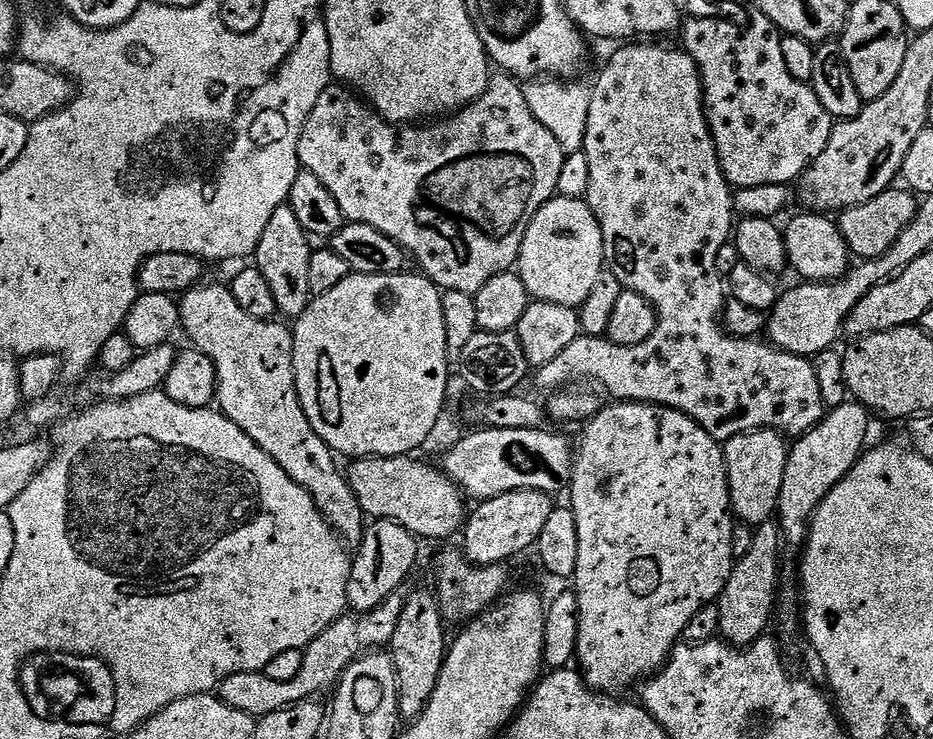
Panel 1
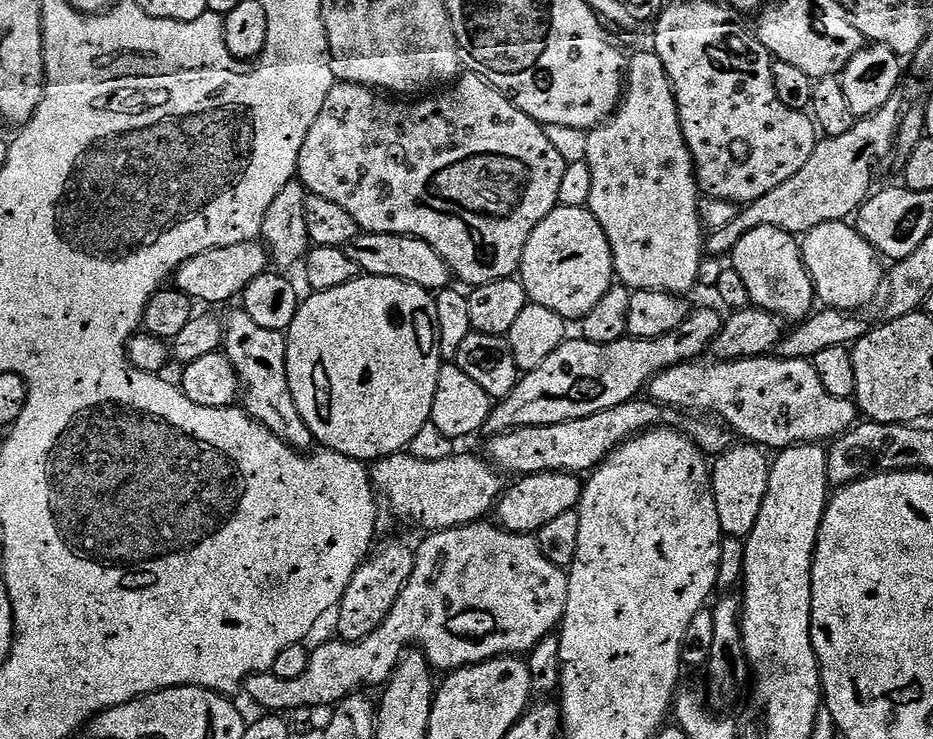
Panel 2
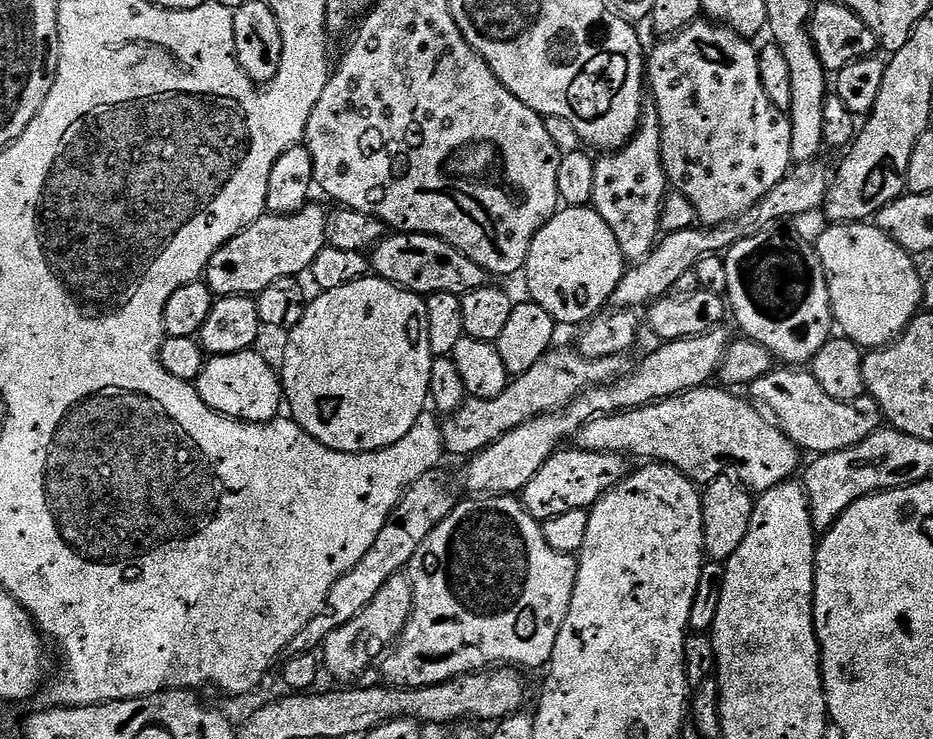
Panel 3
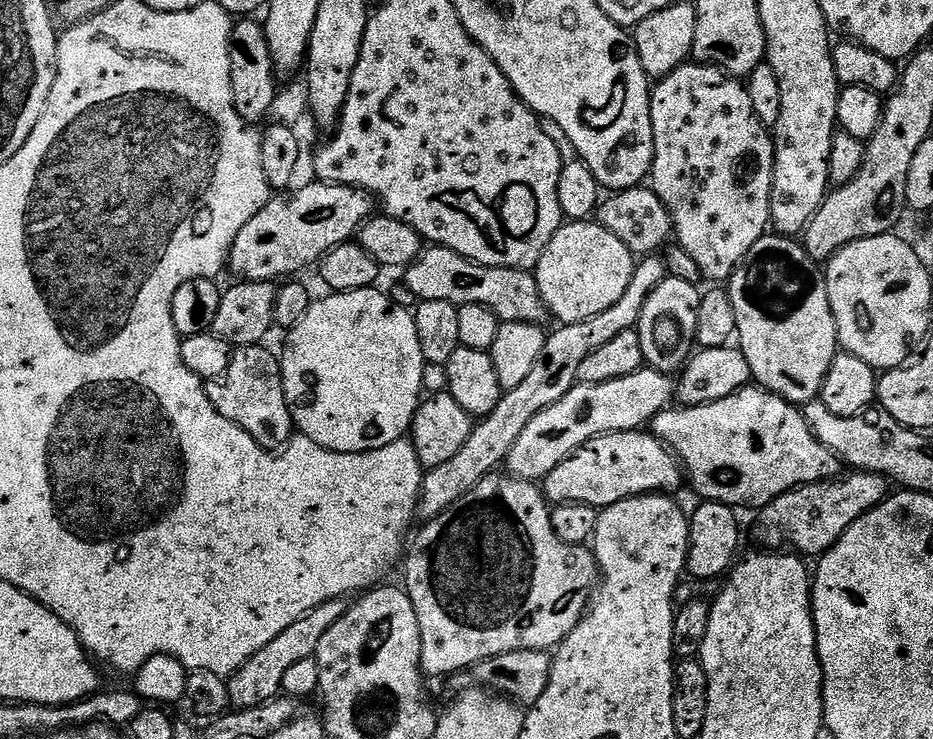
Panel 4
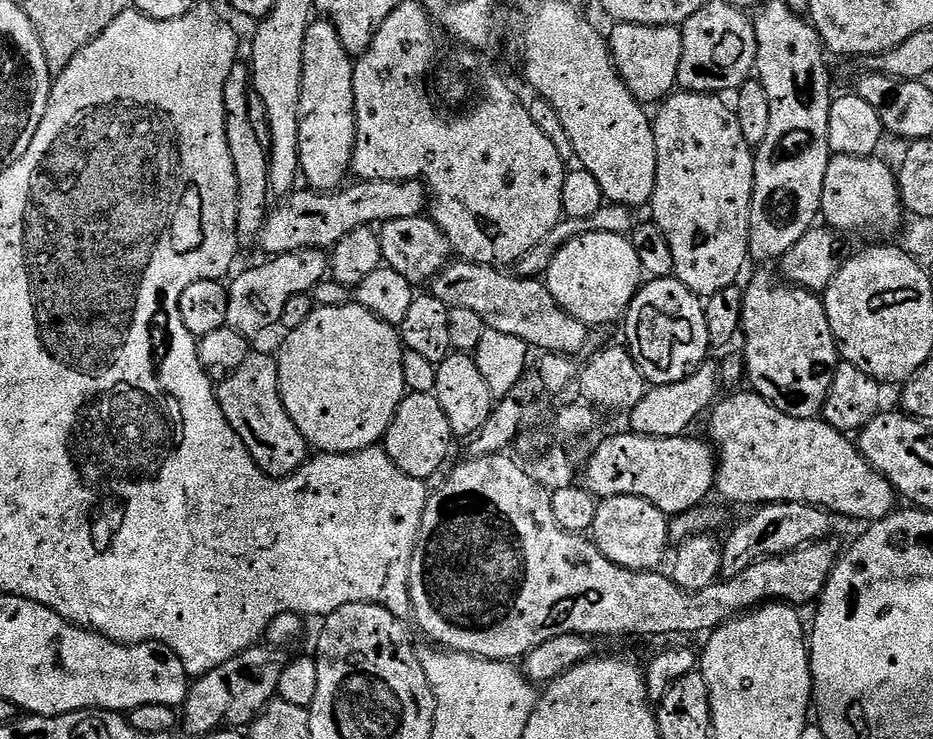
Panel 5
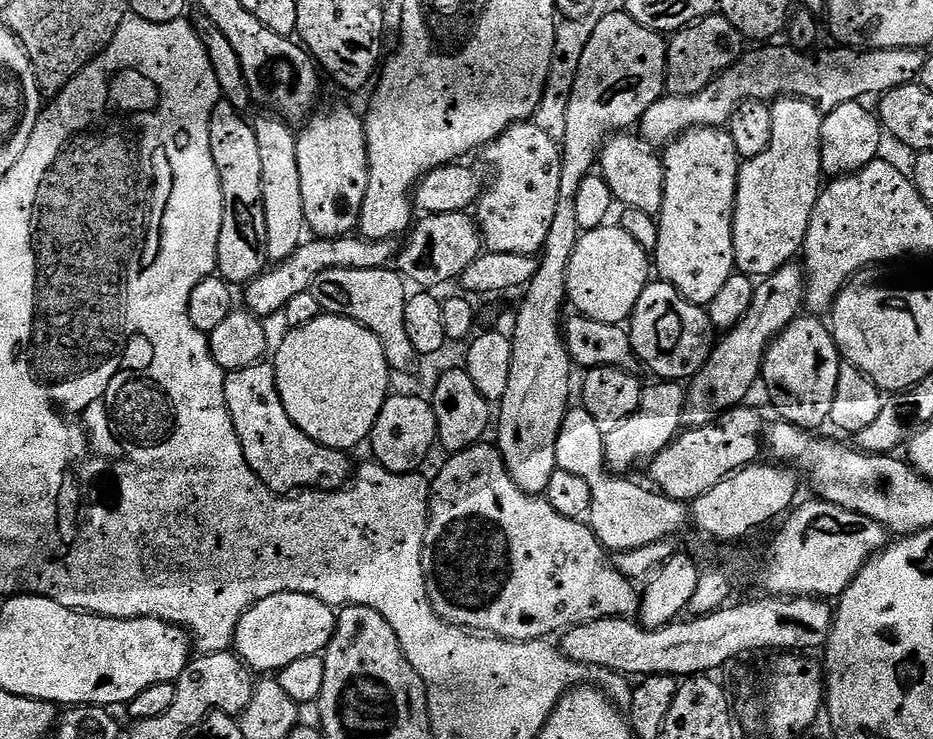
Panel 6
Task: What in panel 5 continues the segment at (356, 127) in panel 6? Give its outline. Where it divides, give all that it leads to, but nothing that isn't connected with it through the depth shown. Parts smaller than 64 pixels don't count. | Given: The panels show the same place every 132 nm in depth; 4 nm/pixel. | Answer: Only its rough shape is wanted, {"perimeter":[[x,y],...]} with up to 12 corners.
{"perimeter":[[340,29],[305,34],[300,171],[341,187],[356,150],[355,69]]}

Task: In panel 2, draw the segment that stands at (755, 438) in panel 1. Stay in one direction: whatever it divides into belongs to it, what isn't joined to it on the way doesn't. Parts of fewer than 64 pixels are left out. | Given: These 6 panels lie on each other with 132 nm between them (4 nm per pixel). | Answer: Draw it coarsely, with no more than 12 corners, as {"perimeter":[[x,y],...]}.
{"perimeter":[[747,442],[711,465],[725,537],[747,538],[768,489],[769,457]]}

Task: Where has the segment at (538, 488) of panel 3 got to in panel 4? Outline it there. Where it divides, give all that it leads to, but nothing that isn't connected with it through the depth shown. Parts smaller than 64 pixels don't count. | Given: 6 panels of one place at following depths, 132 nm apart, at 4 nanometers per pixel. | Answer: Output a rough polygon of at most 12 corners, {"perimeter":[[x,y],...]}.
{"perimeter":[[651,431],[611,432],[558,462],[553,505],[603,510],[675,493],[681,465]]}

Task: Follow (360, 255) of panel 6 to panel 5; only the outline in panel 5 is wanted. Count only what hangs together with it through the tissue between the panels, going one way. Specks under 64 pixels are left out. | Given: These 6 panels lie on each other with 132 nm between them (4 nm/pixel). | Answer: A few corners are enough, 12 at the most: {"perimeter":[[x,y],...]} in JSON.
{"perimeter":[[303,248],[246,269],[228,288],[227,327],[277,327],[294,294],[325,283],[330,256]]}

